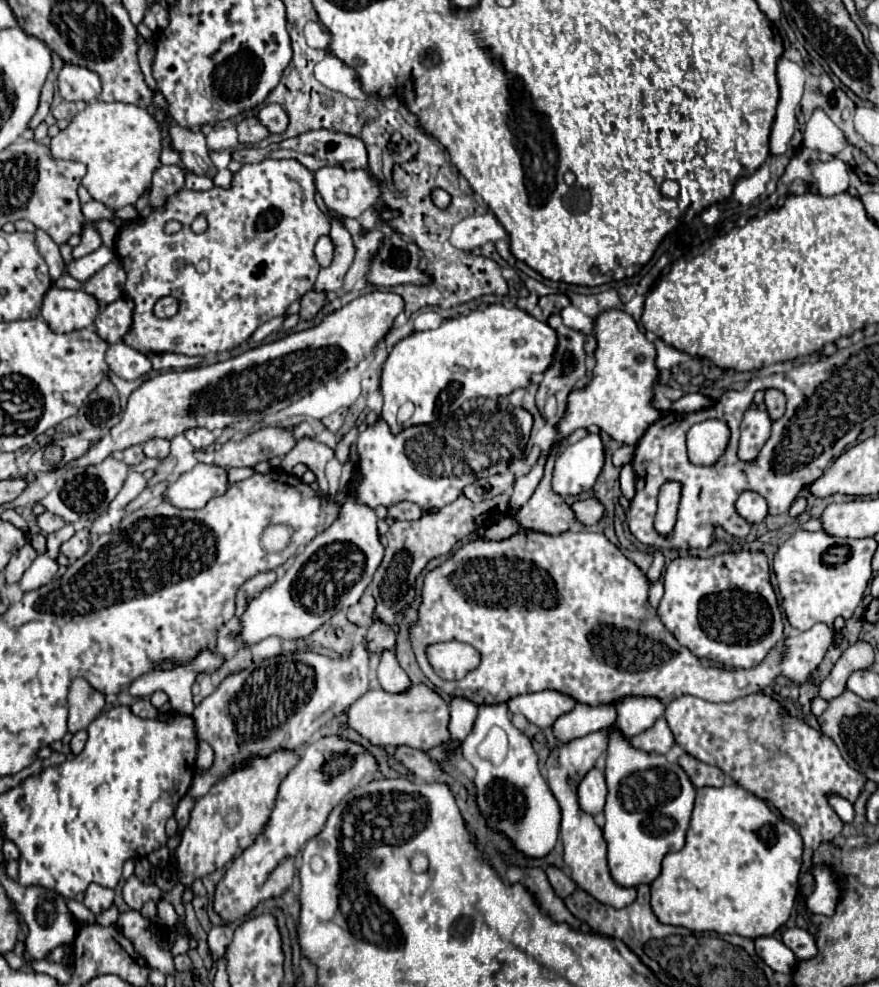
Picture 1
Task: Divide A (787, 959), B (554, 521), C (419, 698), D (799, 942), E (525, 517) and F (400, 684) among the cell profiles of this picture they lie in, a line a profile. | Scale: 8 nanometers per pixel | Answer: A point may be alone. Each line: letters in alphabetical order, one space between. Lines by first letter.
A
B E
C
D
F

